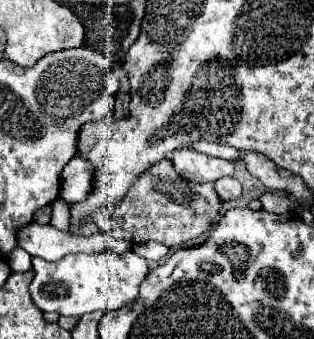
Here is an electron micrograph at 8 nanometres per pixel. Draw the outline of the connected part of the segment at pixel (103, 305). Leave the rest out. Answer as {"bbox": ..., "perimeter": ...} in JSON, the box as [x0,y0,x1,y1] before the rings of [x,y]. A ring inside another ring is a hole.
{"bbox":[29,251,149,317],"perimeter":[[[103,251],[65,255],[55,263],[49,263],[41,257],[33,257],[33,269],[35,279],[29,287],[33,303],[41,311],[81,317],[93,311],[115,311],[127,303],[133,303],[139,295],[139,287],[145,275],[149,273],[149,263],[133,251],[127,251],[123,255]]]}

